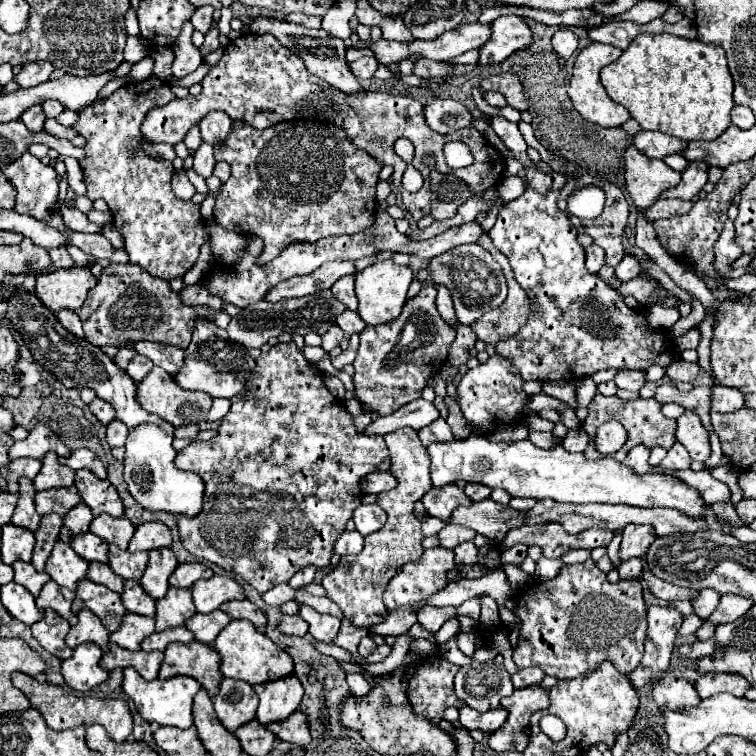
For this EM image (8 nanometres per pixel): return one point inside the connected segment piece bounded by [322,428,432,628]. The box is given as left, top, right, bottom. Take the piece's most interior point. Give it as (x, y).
(357, 584)

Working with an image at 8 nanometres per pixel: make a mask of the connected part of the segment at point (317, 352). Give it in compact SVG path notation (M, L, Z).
M308 346L303 347L303 354L310 363L317 363L325 355L329 355L321 346Z

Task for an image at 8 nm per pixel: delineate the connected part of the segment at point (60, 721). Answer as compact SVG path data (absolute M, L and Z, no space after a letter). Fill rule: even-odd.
M20 672L12 674L12 684L24 692L24 696L30 700L32 708L36 708L42 714L46 726L52 730L68 730L68 728L76 728L76 726L100 724L106 728L108 736L114 742L124 742L132 732L132 716L130 716L128 704L124 700L114 700L114 698L100 700L94 696L76 696L76 694L72 694L60 686L54 686L54 684L48 684L48 682L40 684L34 678L20 674Z

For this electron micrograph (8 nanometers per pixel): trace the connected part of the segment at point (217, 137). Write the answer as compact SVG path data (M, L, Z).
M208 112L204 116L204 120L200 120L202 140L208 140L208 144L212 144L212 146L220 144L220 140L224 140L224 136L228 136L230 124L232 124L232 120L226 112Z

